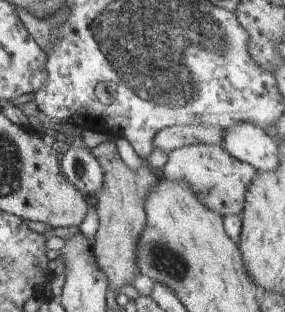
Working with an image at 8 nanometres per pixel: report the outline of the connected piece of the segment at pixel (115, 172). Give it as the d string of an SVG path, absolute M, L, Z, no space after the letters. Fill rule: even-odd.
M108 135L101 143L92 145L92 153L98 159L100 166L103 168L103 185L97 195L98 205L96 207L99 216L99 228L96 234L96 242L93 247L95 253L95 261L98 268L106 275L109 282L110 290L119 293L119 288L132 284L136 280L136 276L140 275L137 269L137 240L141 237L145 226L147 225L147 212L145 211L145 196L151 192L154 185L158 184L158 180L153 176L150 165L144 162L137 170L131 170L118 155L118 150L114 144L114 139Z

